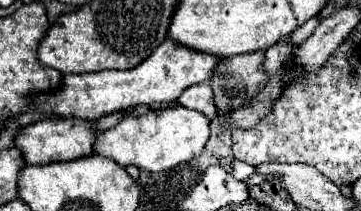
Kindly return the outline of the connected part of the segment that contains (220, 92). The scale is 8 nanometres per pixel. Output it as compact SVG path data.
M264 51L234 55L224 59L210 79L214 101L220 111L232 111L250 101L268 79L264 71Z

